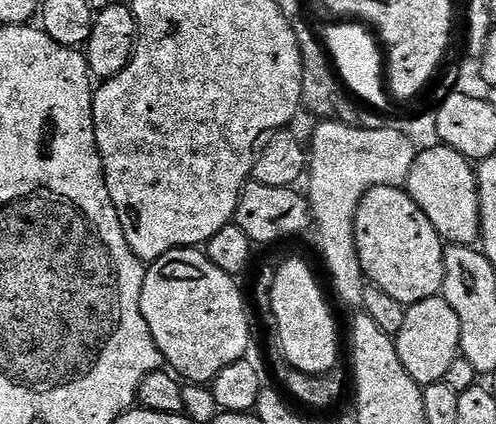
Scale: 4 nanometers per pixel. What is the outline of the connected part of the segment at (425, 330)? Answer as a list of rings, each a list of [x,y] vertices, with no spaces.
[[[441,295],[416,302],[406,309],[404,330],[396,338],[400,362],[417,384],[440,384],[445,381],[448,366],[460,355],[460,318]]]

